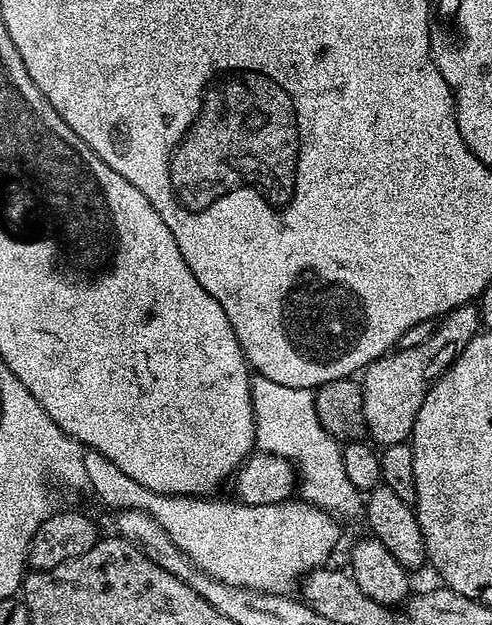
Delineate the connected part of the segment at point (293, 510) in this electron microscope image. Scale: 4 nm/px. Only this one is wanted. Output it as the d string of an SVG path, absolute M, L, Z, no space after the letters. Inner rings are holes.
M92 449L86 450L86 455L84 456L84 472L86 473L86 486L89 487L89 489L94 489L94 494L96 497L99 498L100 501L103 502L106 506L111 506L112 510L114 512L117 512L119 510L138 510L142 514L148 515L152 520L156 520L156 524L160 524L160 528L164 528L164 532L168 532L168 536L172 540L172 544L176 544L176 548L182 553L189 556L189 558L192 560L192 564L196 564L196 568L198 570L202 570L205 572L208 576L212 576L216 580L220 580L224 584L228 584L229 586L239 586L240 588L248 588L249 590L261 590L264 594L285 594L289 595L291 593L293 586L294 589L299 585L300 579L309 574L310 571L319 569L323 565L322 562L325 560L326 557L329 556L330 553L334 550L334 545L338 542L338 525L340 525L339 519L335 517L333 514L327 514L325 510L320 509L318 506L312 506L308 502L304 502L301 500L287 500L285 502L277 502L276 504L264 504L263 506L243 506L239 504L237 501L231 500L231 502L210 502L214 500L207 500L205 497L202 496L179 496L177 494L161 494L160 492L152 492L148 488L144 488L144 484L136 484L136 480L132 480L132 476L127 476L124 472L120 472L120 468L116 468L116 464L112 464L112 460L108 460L108 456L104 456L100 452L96 452Z

